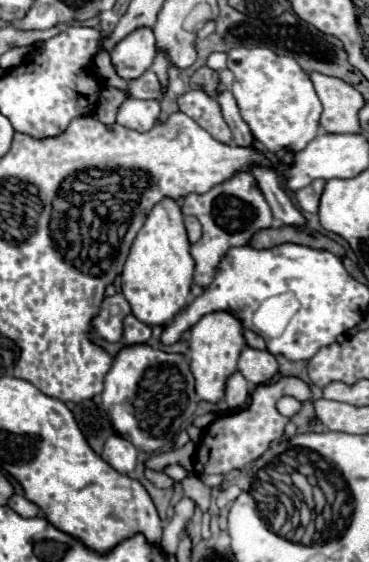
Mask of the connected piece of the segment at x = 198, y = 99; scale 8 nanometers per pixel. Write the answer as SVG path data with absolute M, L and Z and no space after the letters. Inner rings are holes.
M204 90L186 92L184 96L178 98L178 106L180 106L180 112L184 112L192 120L196 120L216 140L226 142L226 144L232 142L232 132L222 118L220 104L212 96L204 94Z

